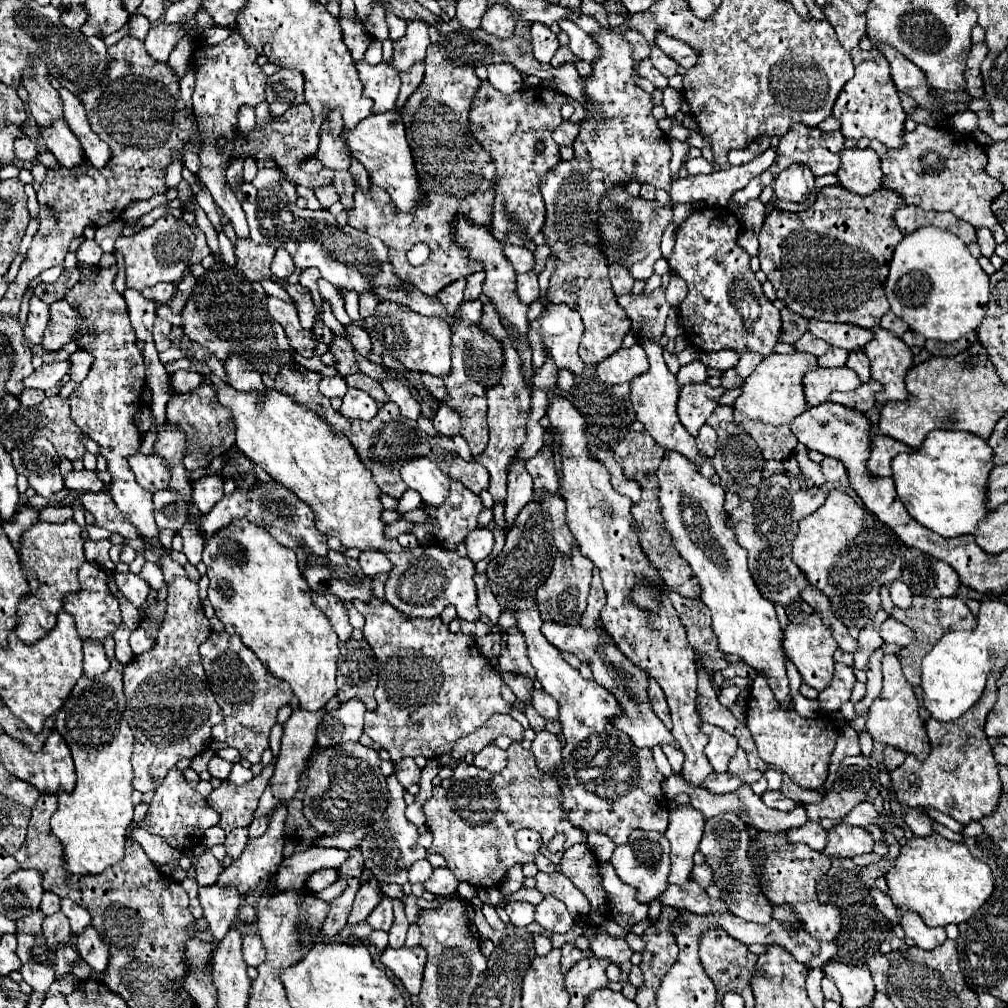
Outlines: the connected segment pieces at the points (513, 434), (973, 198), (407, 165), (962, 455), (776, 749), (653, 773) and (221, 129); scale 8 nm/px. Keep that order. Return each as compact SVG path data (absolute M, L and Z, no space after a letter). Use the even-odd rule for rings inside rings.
M488 302L484 304L484 312L480 318L482 330L490 336L494 336L504 352L504 366L502 366L502 374L500 374L500 382L488 390L488 426L490 426L490 442L486 446L486 450L473 458L470 453L469 446L464 438L460 435L454 436L452 439L455 444L456 454L466 461L480 462L488 472L490 472L490 488L488 492L494 496L496 502L506 504L506 466L510 464L512 456L516 454L516 448L522 446L526 442L526 434L528 434L528 418L530 418L530 390L524 388L524 380L522 380L522 368L520 368L520 356L514 350L504 326L500 324L494 306Z
M918 124L914 132L904 134L904 146L888 150L882 158L882 186L902 194L906 204L916 204L924 210L952 212L974 228L990 228L996 242L1004 242L1004 230L990 210L992 200L1004 192L1004 186L986 172L988 154L972 134L958 132L946 126Z
M386 112L386 114L372 114L366 120L362 120L358 126L346 130L348 146L356 160L360 160L370 174L372 184L384 188L398 210L402 212L414 212L422 206L424 192L420 186L418 170L414 164L414 156L410 150L410 144L406 140L406 128L398 112Z
M934 430L922 448L898 454L892 460L892 480L908 514L928 530L944 538L974 534L978 522L990 514L986 484L994 468L992 458L994 452L986 440L972 436L972 432Z
M760 672L752 680L752 688L746 700L746 720L758 756L766 764L782 770L800 788L818 790L826 782L830 756L838 738L838 724L830 716L810 720L802 718L796 710L784 710L768 684L768 676Z
M516 600L510 604L510 610L518 616L518 628L526 638L536 678L558 702L566 744L562 748L562 768L556 774L556 782L568 820L584 832L606 834L614 844L624 844L636 828L666 832L670 804L662 792L664 778L654 764L652 750L640 750L630 736L614 726L612 718L622 712L618 700L596 682L582 680L580 672L562 660L560 650L540 632L542 618L536 600Z
M234 30L224 42L216 46L204 44L202 36L194 36L194 52L190 66L196 72L196 84L192 94L192 106L200 130L200 180L208 186L214 202L224 210L224 214L230 218L236 236L248 238L248 224L244 210L234 194L234 188L226 180L226 168L234 154L234 142L236 142L236 126L238 126L238 112L242 106L258 106L264 102L264 86L268 76L264 70L256 64L256 50L250 48L242 36Z

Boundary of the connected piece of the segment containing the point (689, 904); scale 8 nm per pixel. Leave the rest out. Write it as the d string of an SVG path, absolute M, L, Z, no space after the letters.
M692 878L682 886L682 888L666 888L658 900L664 906L672 906L672 908L682 908L682 910L690 910L694 914L712 914L712 916L722 916L728 914L728 908L722 900L712 900L704 888L700 888L698 882L694 882Z

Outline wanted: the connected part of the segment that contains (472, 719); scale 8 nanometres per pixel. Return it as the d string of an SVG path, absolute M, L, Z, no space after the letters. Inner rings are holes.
M354 600L352 604L366 620L364 640L370 644L380 664L376 688L378 708L374 712L366 712L364 732L390 752L392 762L398 762L404 756L416 758L422 752L426 752L427 759L448 754L458 738L476 730L482 722L488 720L488 716L496 712L508 714L510 704L500 696L502 678L492 670L490 660L482 656L472 636L464 636L462 632L450 632L440 618L406 618L386 600Z

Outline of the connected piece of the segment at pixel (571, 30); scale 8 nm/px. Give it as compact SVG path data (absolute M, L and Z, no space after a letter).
M560 20L558 26L568 34L568 38L570 38L568 48L574 56L578 56L580 60L584 60L588 64L598 62L602 48L590 34L586 34L582 28L578 28L574 22L568 22L568 20Z

